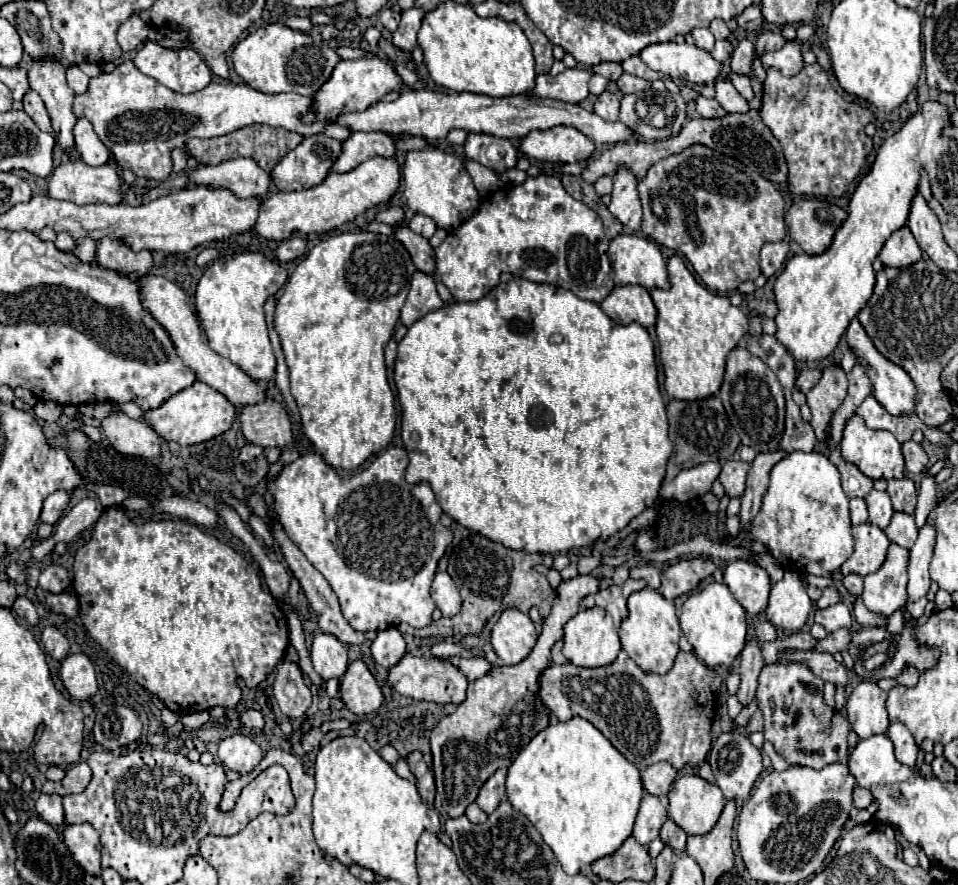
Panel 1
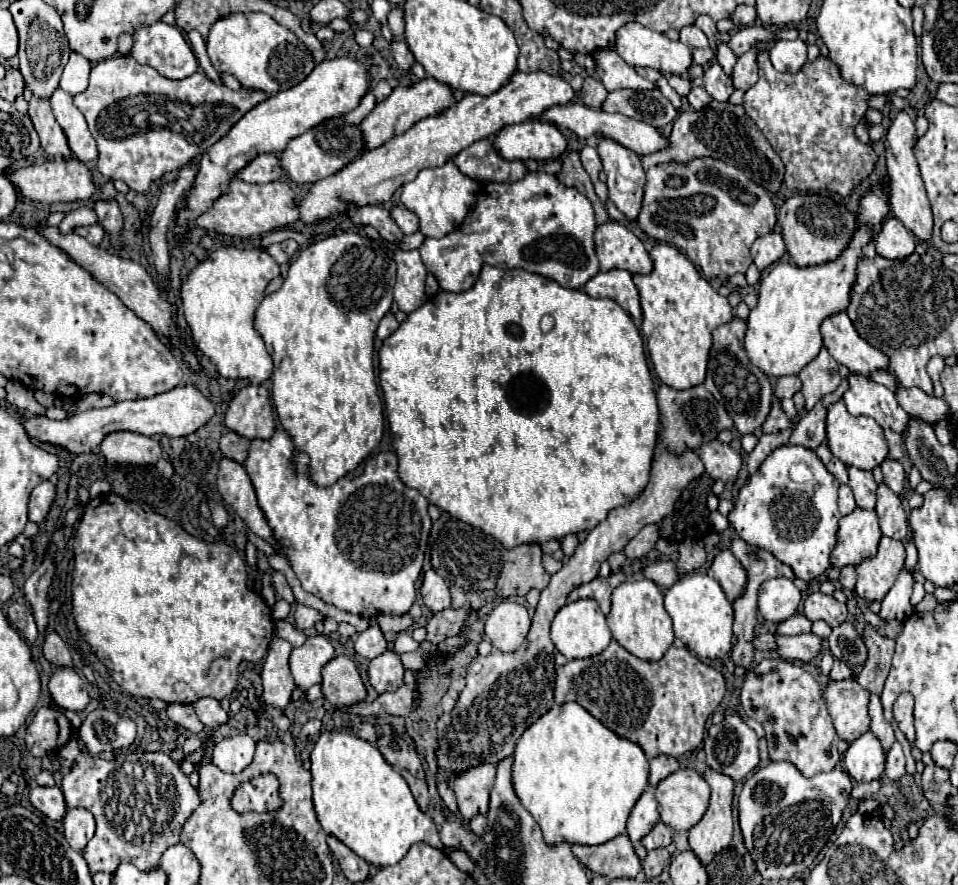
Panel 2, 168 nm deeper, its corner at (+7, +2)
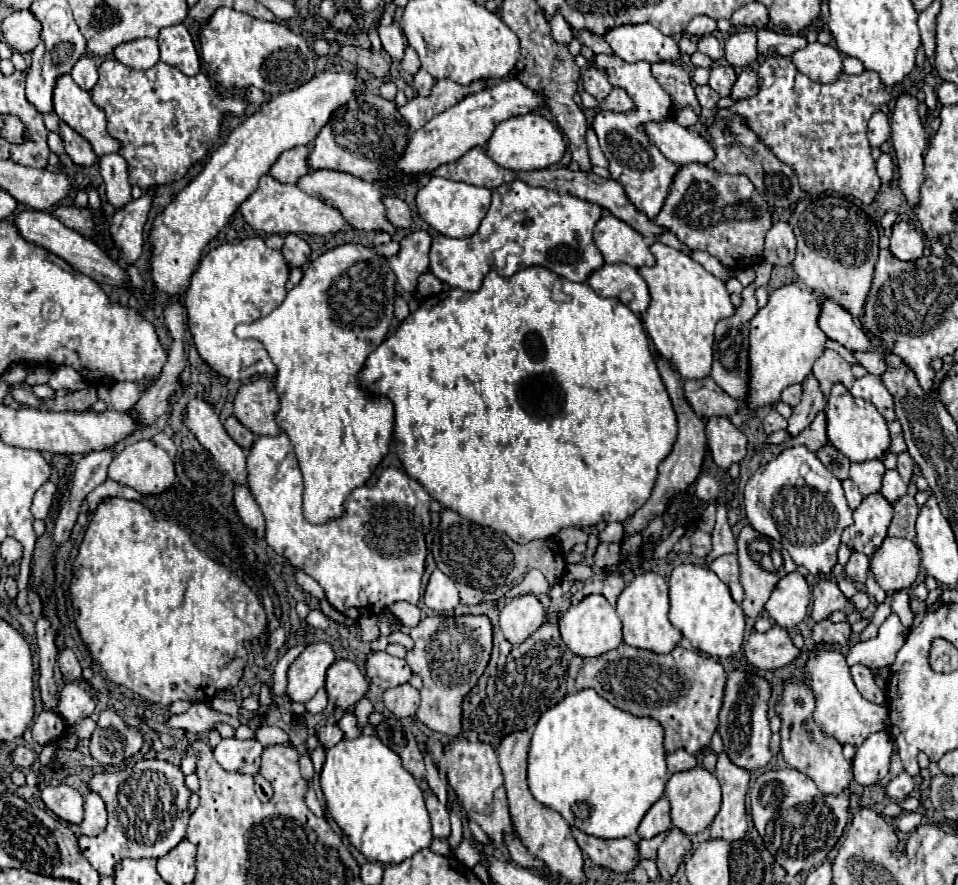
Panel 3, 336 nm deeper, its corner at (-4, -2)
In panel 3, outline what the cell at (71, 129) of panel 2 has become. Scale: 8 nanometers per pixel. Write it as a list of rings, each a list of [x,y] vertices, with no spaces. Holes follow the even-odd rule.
[[[60,75],[54,85],[54,111],[56,115],[70,125],[76,133],[88,139],[98,157],[114,153],[120,149],[120,143],[110,137],[106,129],[106,115],[100,107],[92,103],[88,91],[80,89],[72,75]]]

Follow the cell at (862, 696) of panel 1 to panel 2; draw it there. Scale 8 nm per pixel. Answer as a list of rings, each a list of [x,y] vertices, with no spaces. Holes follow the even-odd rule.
[[[855,679],[831,681],[823,691],[823,699],[833,717],[837,735],[847,743],[869,731],[869,697],[871,693],[863,689]]]

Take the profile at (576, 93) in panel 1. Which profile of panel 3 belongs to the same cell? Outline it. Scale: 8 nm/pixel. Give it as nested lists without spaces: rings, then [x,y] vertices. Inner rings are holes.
[[[518,79],[500,81],[478,93],[466,95],[462,101],[452,105],[444,113],[436,115],[422,129],[412,133],[410,143],[408,143],[402,159],[398,161],[398,167],[404,173],[424,173],[424,171],[432,171],[444,163],[456,161],[472,147],[476,147],[476,145],[484,147],[488,143],[488,139],[492,137],[494,127],[500,121],[516,117],[516,115],[526,115],[530,111],[536,111],[542,105],[544,105],[544,97],[540,93],[524,87]]]

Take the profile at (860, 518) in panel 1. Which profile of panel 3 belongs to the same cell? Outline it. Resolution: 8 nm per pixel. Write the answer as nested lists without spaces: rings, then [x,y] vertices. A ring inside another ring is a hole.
[[[844,479],[842,481],[842,489],[844,489],[844,497],[846,497],[850,509],[856,509],[862,503],[862,495],[860,495],[858,487],[850,479]]]

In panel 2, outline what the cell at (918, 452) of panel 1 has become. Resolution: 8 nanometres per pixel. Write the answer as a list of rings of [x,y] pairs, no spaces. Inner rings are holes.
[[[887,429],[885,431],[885,439],[889,443],[889,459],[901,461],[903,459],[903,439],[901,439],[901,435]]]

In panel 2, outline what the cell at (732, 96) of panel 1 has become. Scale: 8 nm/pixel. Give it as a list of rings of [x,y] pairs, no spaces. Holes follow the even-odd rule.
[[[711,63],[709,69],[705,69],[703,73],[703,87],[707,89],[707,93],[721,103],[727,103],[731,93],[735,91],[733,81],[729,79],[729,75],[725,75],[725,71],[721,69],[719,63]]]

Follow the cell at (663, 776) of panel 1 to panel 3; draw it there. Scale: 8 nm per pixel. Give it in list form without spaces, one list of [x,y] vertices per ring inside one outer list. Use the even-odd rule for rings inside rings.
[[[678,749],[674,753],[668,753],[666,761],[668,761],[668,773],[670,775],[672,773],[678,773],[678,771],[686,771],[686,769],[696,767],[696,757],[690,755],[690,753],[686,753],[684,749]]]

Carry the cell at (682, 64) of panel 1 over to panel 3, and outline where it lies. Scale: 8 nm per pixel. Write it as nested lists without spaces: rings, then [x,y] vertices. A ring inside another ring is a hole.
[[[650,23],[612,27],[612,31],[606,31],[602,39],[614,49],[614,55],[628,63],[658,63],[680,57],[678,43]]]

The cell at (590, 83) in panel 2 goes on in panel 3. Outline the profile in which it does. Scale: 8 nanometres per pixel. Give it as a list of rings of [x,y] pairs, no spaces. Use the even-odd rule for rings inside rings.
[[[596,67],[584,69],[584,73],[582,73],[582,85],[584,85],[584,91],[588,91],[598,101],[602,101],[612,91],[612,85],[608,83],[604,71],[600,71]]]

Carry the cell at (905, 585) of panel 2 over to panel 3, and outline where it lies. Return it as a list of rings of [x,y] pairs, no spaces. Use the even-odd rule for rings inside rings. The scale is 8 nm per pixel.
[[[892,613],[878,629],[876,639],[866,639],[858,641],[852,645],[848,651],[846,659],[850,665],[864,665],[868,667],[874,675],[880,673],[880,669],[890,667],[894,663],[896,651],[904,645],[906,639],[906,627],[900,623],[898,615]]]

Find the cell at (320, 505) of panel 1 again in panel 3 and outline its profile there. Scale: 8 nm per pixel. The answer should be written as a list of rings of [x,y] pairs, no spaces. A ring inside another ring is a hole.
[[[286,433],[276,437],[256,437],[246,457],[246,471],[248,489],[266,519],[266,543],[276,553],[284,555],[294,567],[316,579],[336,611],[356,619],[354,611],[358,611],[358,615],[378,615],[382,609],[396,601],[418,603],[426,557],[424,535],[430,527],[430,495],[418,481],[408,477],[402,469],[388,467],[382,477],[378,477],[374,487],[358,487],[352,491],[344,503],[346,515],[342,519],[330,521],[326,525],[312,525],[302,515],[300,467]]]

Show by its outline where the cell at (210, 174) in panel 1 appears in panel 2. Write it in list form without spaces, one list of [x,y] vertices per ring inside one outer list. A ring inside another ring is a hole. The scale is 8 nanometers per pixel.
[[[261,153],[251,163],[247,163],[241,171],[237,171],[237,179],[245,183],[271,183],[283,175],[279,167],[277,155]]]

